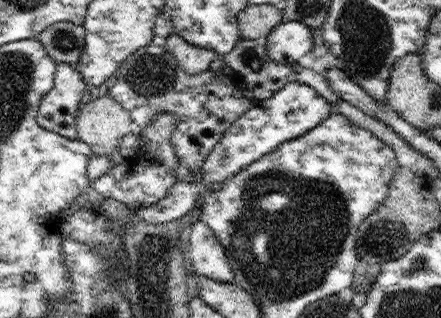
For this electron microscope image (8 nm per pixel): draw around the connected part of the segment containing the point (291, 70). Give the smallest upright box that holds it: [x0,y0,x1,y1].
[219,37,339,113]

